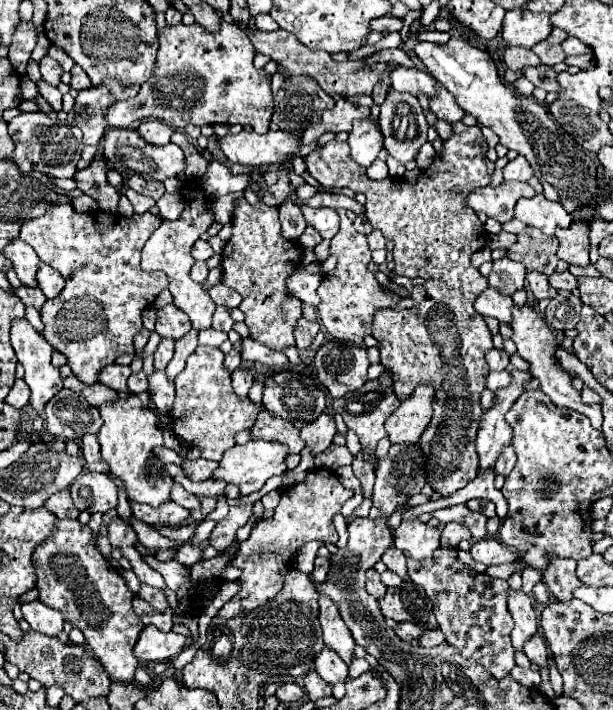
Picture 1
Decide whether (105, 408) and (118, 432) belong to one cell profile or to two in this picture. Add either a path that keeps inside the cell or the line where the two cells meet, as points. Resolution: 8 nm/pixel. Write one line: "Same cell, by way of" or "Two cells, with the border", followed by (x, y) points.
Same cell, by way of (113, 420)

